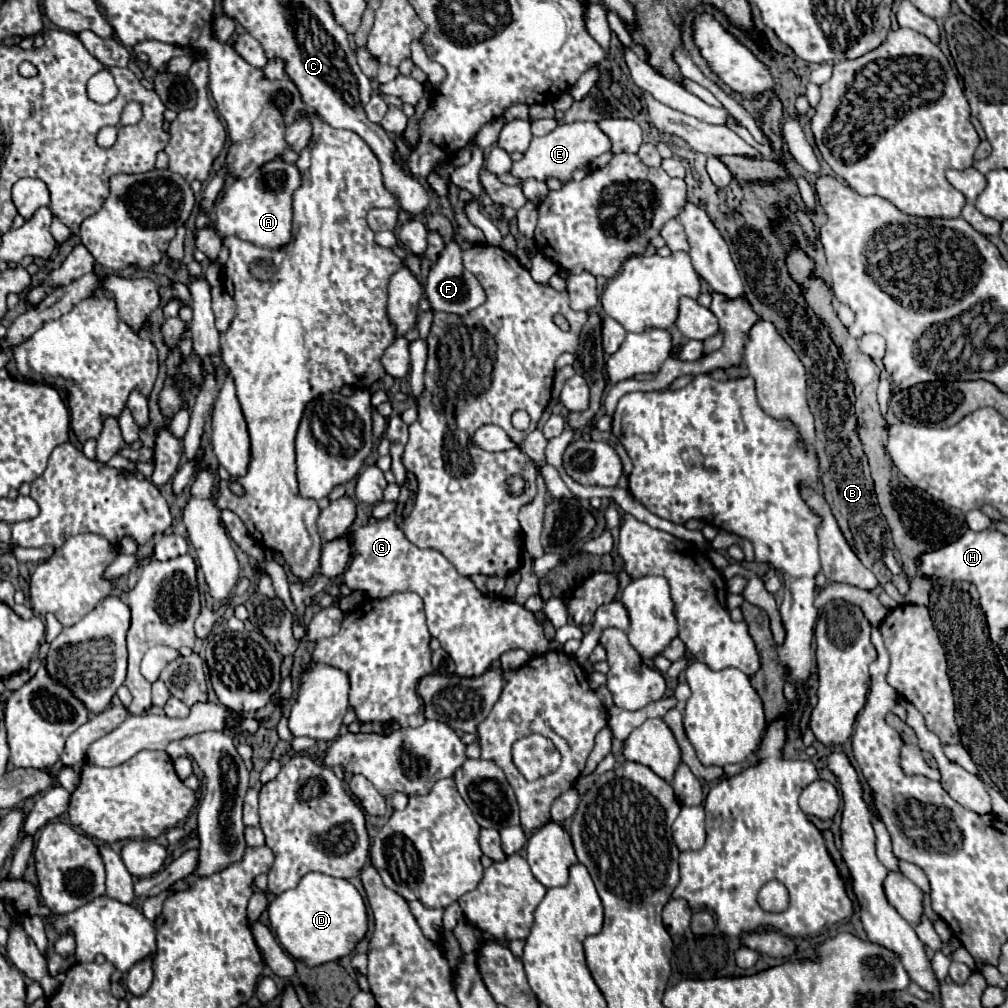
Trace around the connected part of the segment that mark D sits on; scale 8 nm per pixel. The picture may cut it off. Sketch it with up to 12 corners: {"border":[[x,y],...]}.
{"border":[[318,872],[268,906],[294,960],[348,956],[368,928],[348,880]]}

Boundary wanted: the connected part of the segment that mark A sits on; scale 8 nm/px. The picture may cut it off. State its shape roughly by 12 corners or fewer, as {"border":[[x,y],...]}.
{"border":[[298,168],[234,180],[214,206],[218,236],[284,246]]}

